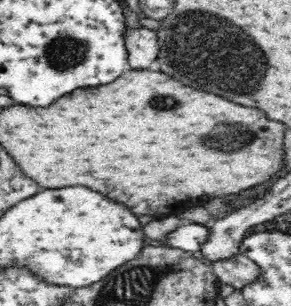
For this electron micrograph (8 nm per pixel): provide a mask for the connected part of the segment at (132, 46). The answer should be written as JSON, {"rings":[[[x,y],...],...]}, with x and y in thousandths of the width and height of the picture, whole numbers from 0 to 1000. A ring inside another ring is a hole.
{"rings":[[[426,88],[423,141],[436,170],[436,206],[450,229],[529,225],[546,173],[543,121],[526,98]]]}

